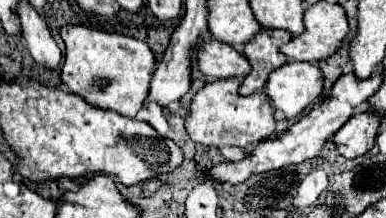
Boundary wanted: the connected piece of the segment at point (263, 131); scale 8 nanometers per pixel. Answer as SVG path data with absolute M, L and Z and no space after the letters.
M225 78L207 82L191 100L189 112L185 116L185 130L193 142L205 146L239 146L249 148L275 132L273 106L265 94L239 96L239 78Z

